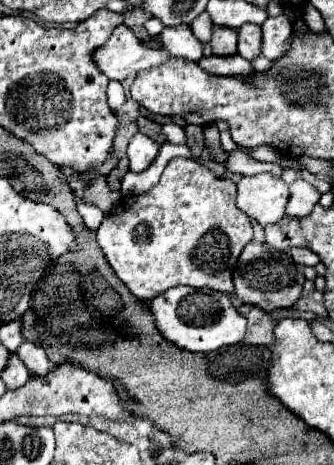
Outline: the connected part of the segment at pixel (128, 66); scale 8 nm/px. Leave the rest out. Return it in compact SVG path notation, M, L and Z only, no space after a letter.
M117 27L111 39L95 51L97 67L111 79L123 81L131 73L139 73L157 65L163 65L171 59L165 47L149 49L145 47L129 27Z

